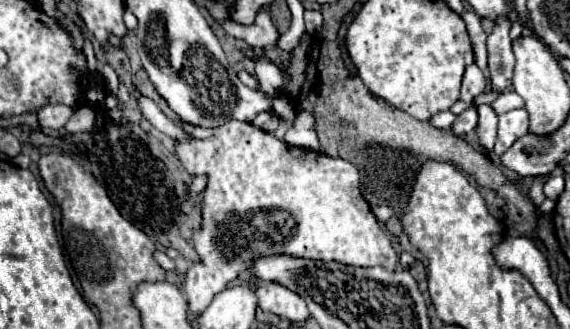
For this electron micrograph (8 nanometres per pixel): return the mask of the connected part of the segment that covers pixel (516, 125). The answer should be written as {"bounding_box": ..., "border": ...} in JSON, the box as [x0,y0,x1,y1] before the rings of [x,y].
{"bounding_box":[493,109,529,155],"border":[[[513,109],[499,115],[499,135],[493,149],[495,155],[503,155],[527,131],[529,131],[529,113],[525,109]]]}

